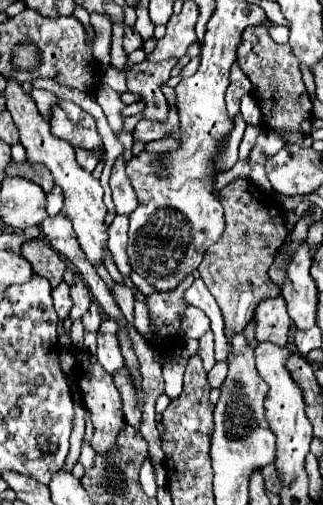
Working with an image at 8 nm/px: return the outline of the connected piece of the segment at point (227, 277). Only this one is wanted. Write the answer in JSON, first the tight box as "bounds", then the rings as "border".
{"bounds":[198,178,288,336],"border":[[[236,178],[222,188],[220,202],[224,206],[226,228],[222,238],[204,252],[198,272],[224,314],[226,334],[232,336],[232,332],[242,332],[248,326],[262,300],[280,294],[280,288],[268,278],[268,268],[272,266],[276,250],[284,242],[288,230],[278,202],[248,178]]]}

